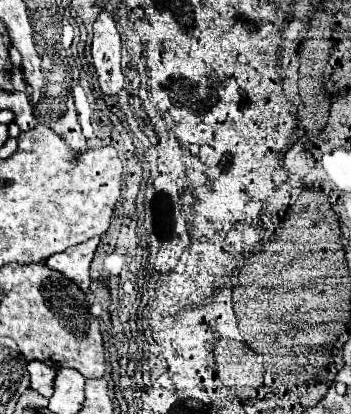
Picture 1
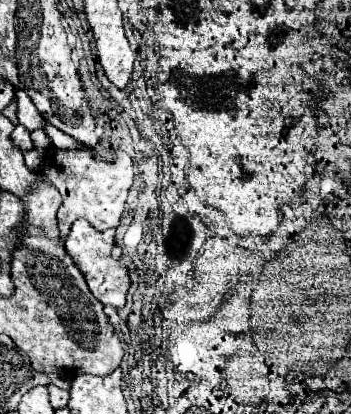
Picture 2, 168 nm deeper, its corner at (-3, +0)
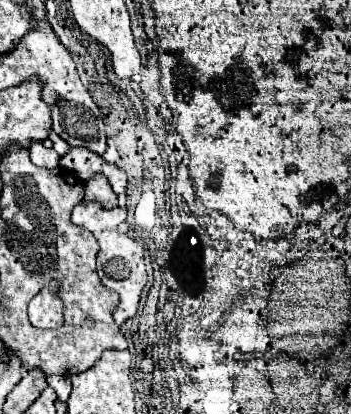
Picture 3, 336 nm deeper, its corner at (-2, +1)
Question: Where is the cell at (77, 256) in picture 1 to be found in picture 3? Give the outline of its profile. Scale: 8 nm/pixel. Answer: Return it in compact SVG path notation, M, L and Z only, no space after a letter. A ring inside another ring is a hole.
M91 202L91 204L77 204L73 214L71 214L71 222L79 228L89 230L95 240L99 242L99 252L97 252L97 274L99 280L105 288L113 290L119 294L119 304L113 310L113 318L117 324L129 320L131 316L135 316L137 312L137 304L139 304L139 296L143 286L147 284L147 274L145 274L145 248L141 242L137 242L135 238L119 232L119 224L125 222L127 218L127 210L125 206L117 206L113 210L103 210L99 204Z

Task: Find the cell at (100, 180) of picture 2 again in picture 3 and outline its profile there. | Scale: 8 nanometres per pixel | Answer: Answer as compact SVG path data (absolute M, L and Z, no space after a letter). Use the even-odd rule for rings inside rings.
M101 172L93 174L89 180L83 182L83 188L85 188L83 202L99 202L107 210L119 206L119 194L113 192L105 174L101 174Z

